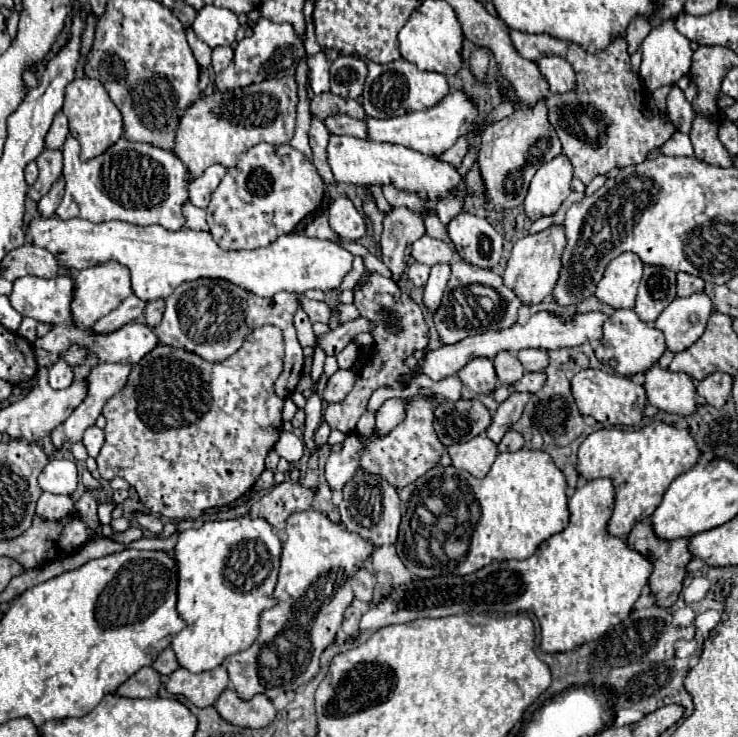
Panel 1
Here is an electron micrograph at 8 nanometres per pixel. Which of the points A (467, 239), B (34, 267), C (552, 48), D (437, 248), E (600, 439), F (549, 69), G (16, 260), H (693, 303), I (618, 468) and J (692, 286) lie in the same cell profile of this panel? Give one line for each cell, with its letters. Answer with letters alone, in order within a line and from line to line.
A
B G
C
D
E I
F
H
J

